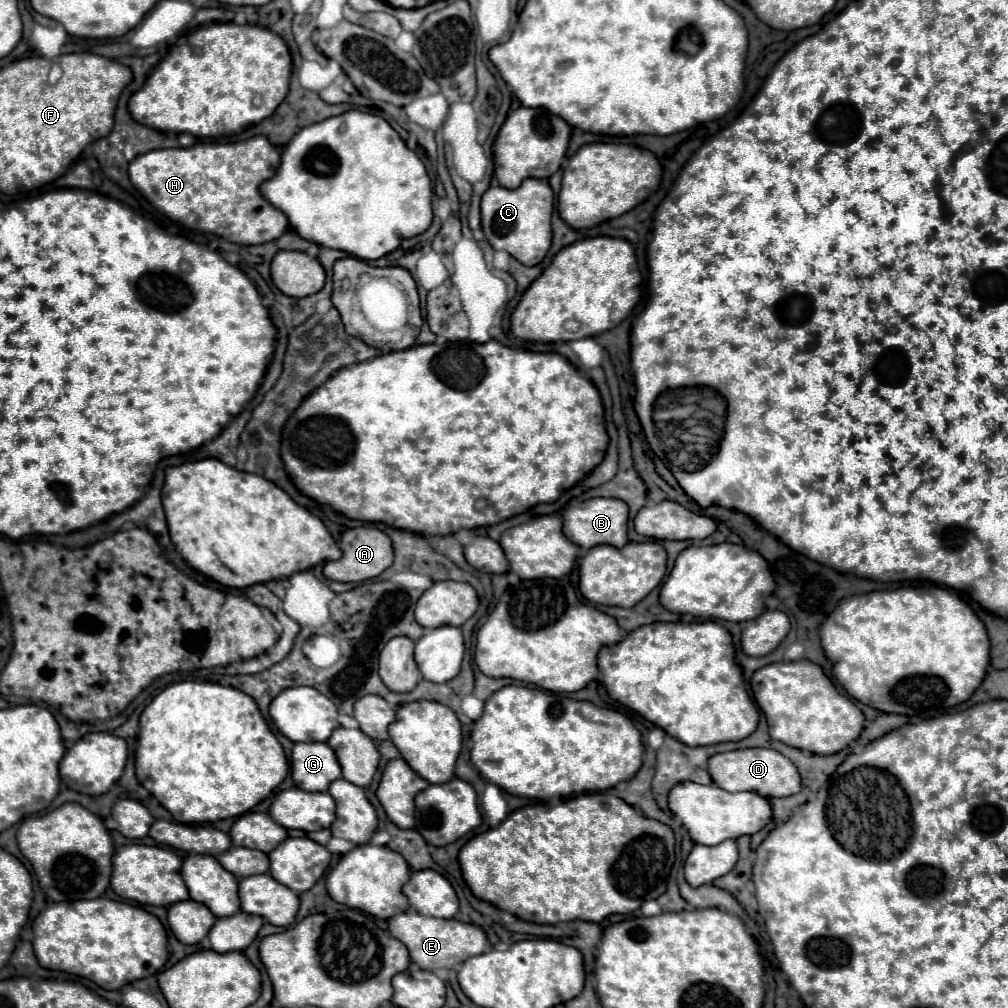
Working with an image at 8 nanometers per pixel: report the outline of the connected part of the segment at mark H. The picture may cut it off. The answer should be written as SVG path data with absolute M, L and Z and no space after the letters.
M257 135L247 141L237 143L197 143L187 149L159 149L135 157L129 163L129 177L135 189L163 215L203 233L219 235L231 243L239 245L261 245L279 239L289 229L289 219L283 211L277 211L259 191L259 185L271 179L281 165L281 155L277 147L269 143L267 137Z

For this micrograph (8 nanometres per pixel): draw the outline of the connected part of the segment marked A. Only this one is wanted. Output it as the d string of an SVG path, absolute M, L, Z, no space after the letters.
M355 527L347 529L341 537L343 557L339 561L327 561L323 567L323 575L333 581L365 581L381 575L393 563L393 547L391 539L379 531L377 527Z

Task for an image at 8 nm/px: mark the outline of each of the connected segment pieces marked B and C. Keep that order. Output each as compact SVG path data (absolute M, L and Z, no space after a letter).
M595 497L589 501L583 501L573 507L563 509L563 527L565 535L573 539L573 543L579 545L581 553L589 551L595 545L613 545L613 547L623 547L629 543L627 537L627 521L629 521L629 507L621 499L605 499L605 497Z
M525 179L517 191L491 187L481 199L481 229L495 251L507 251L519 263L533 267L543 261L551 247L553 191L545 179Z

